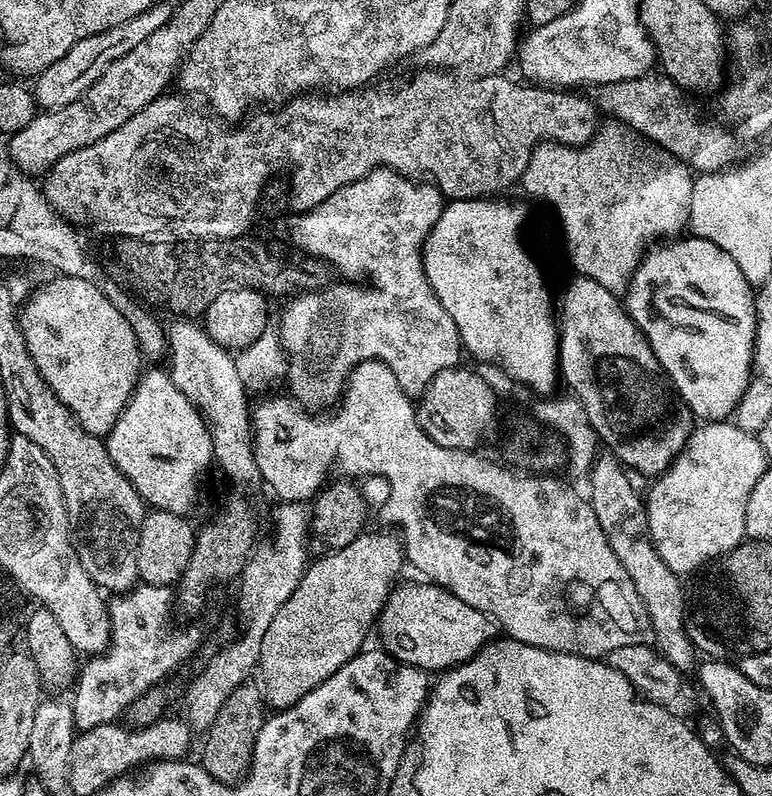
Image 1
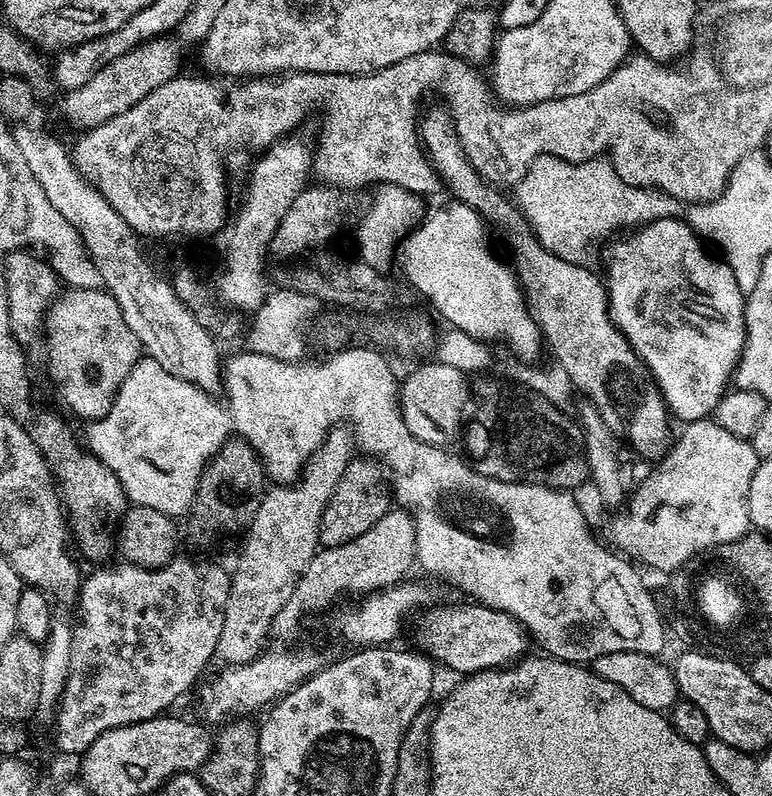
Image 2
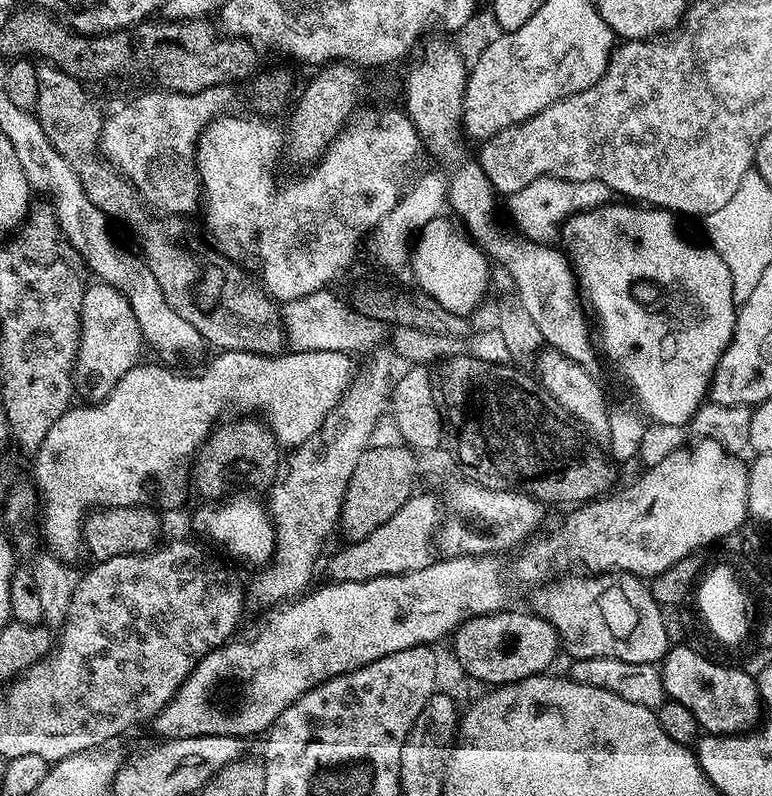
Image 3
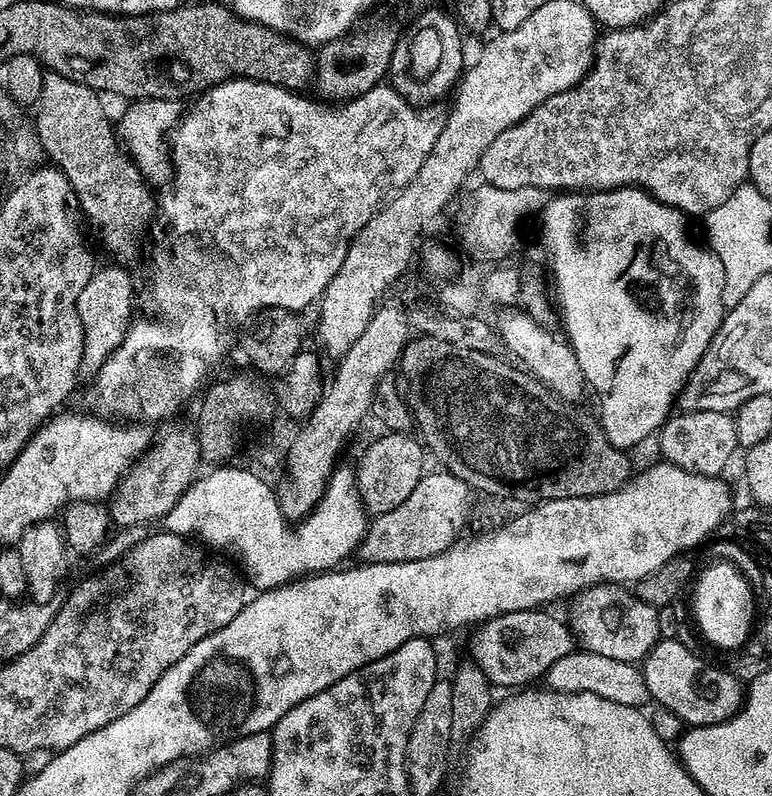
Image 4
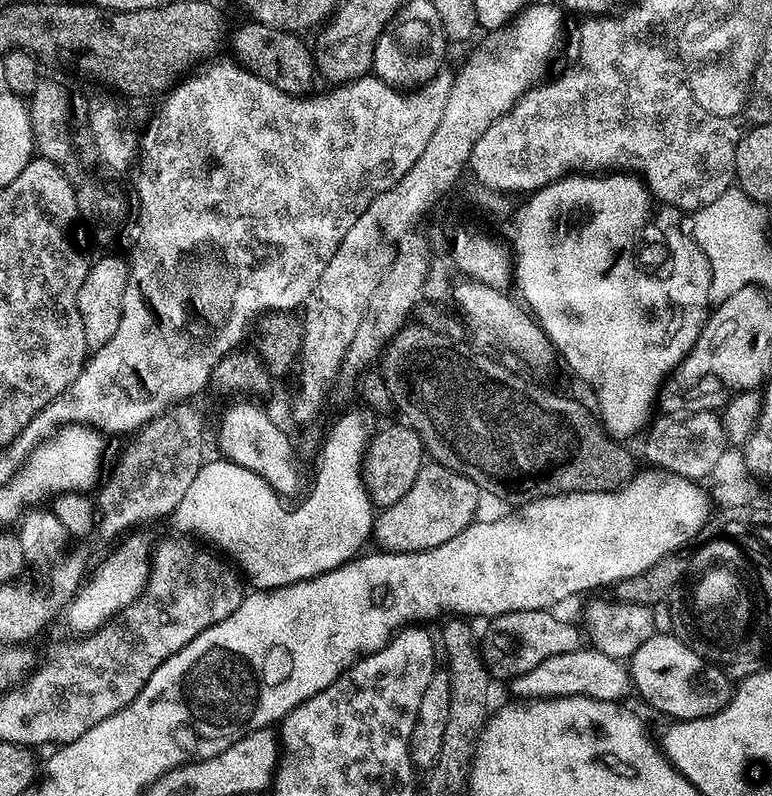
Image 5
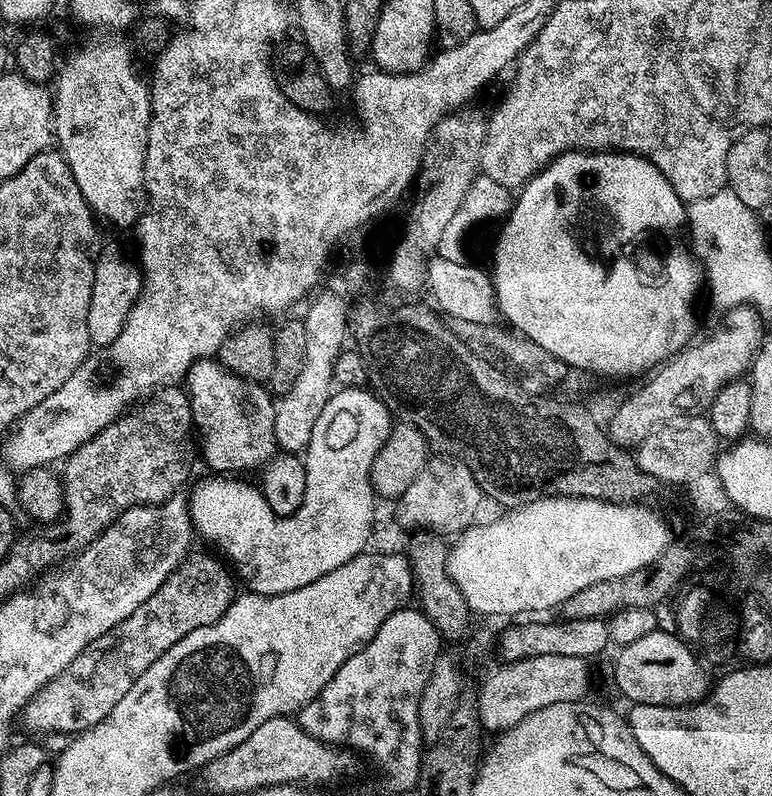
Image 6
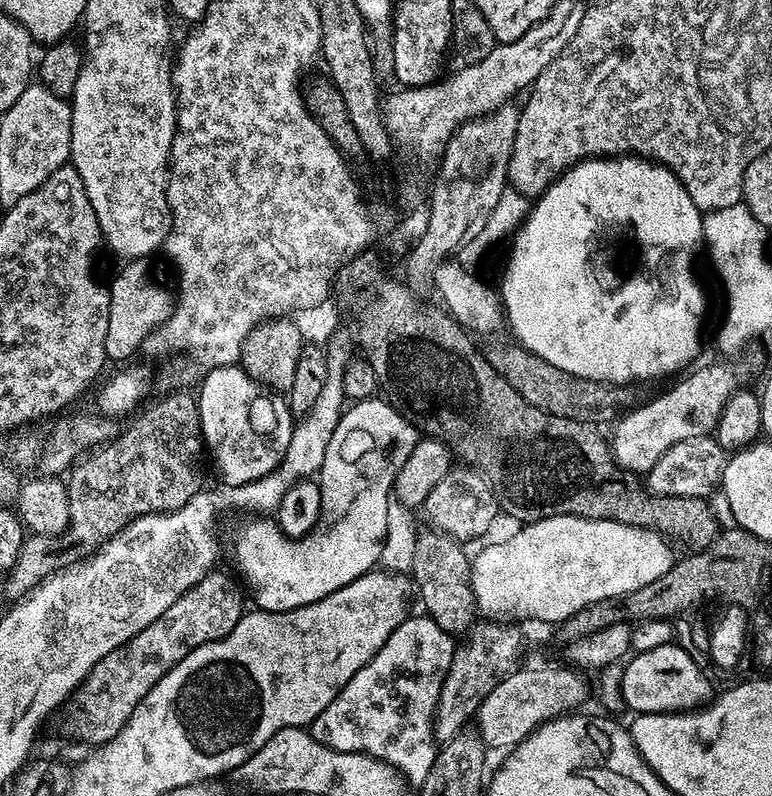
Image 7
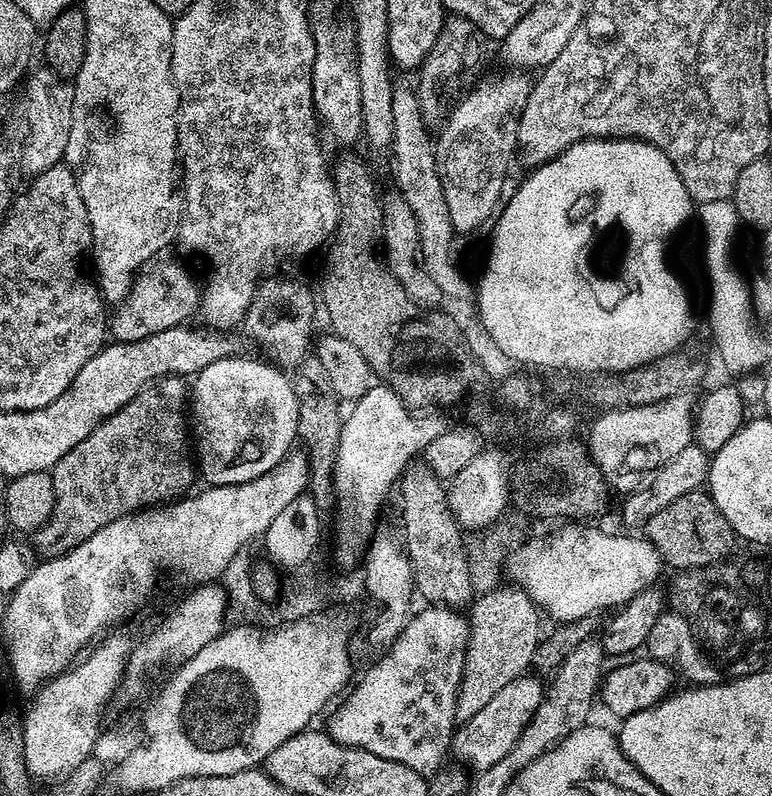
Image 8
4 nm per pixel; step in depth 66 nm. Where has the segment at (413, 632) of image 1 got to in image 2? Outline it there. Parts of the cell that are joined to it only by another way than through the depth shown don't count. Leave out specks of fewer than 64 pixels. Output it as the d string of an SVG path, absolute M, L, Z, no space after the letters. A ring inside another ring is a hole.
M475 602L456 604L453 608L431 608L423 613L425 616L420 620L420 629L416 632L416 640L420 644L417 645L429 660L437 665L445 664L452 672L471 674L488 668L507 668L529 651L528 633L505 612Z

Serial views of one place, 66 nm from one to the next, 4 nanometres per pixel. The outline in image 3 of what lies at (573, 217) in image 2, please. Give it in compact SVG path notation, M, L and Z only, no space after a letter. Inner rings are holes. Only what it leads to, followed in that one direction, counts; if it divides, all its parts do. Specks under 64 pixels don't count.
M543 176L530 186L522 186L522 190L511 193L507 197L506 212L512 215L511 223L516 223L515 231L536 244L552 244L555 236L562 232L561 225L575 212L586 212L590 208L599 208L609 203L610 189L597 180L578 182L577 180L559 180L553 176Z

